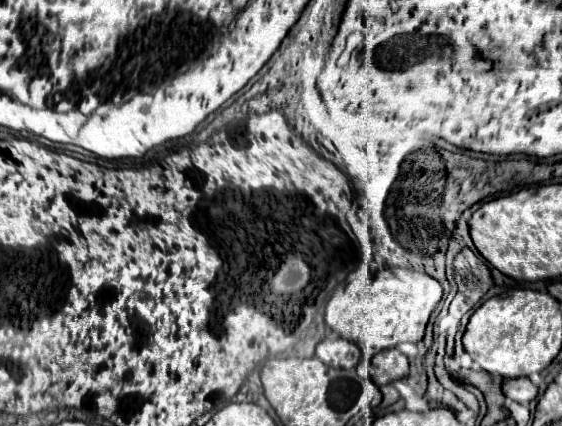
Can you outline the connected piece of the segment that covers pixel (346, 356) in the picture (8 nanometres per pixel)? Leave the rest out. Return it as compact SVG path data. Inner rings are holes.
M325 338L317 344L315 356L331 368L355 368L361 360L361 350L345 338Z

